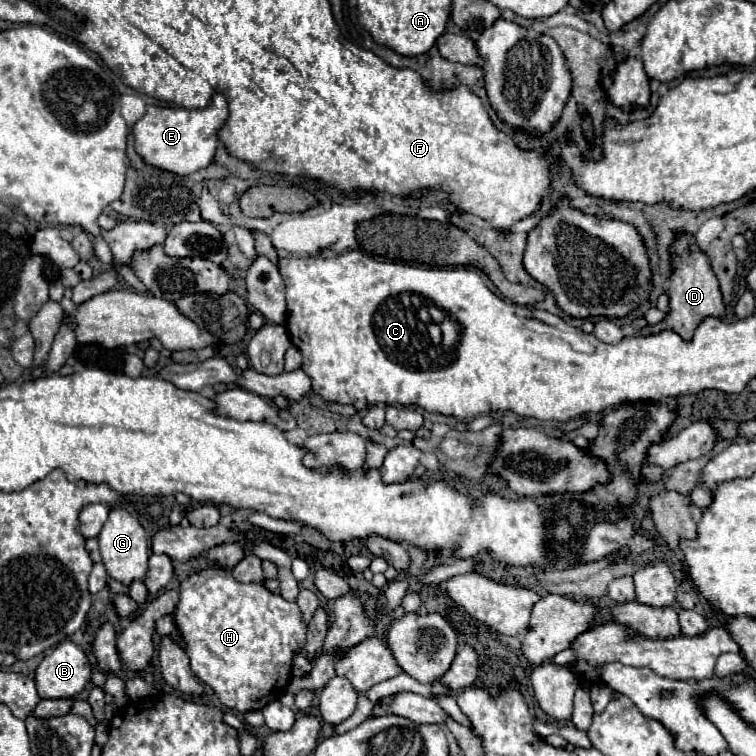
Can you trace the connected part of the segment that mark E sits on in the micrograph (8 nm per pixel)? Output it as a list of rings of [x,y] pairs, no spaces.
[[[214,93],[210,105],[204,109],[148,107],[146,115],[134,123],[134,147],[148,165],[176,175],[190,175],[212,163],[218,147],[218,133],[224,127],[226,117],[228,107],[222,93]]]

